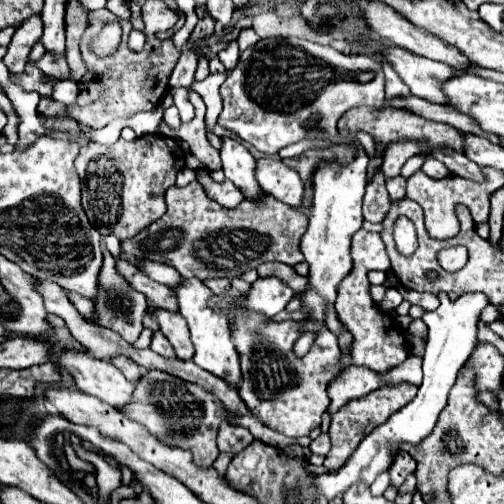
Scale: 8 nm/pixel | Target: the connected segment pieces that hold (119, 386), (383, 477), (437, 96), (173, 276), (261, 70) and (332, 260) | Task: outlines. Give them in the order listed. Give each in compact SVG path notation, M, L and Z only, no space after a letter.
M68 350L60 356L60 368L74 376L80 392L96 396L120 412L132 402L134 384L128 382L110 360L98 360L86 352Z
M382 472L371 484L370 491L375 496L381 496L388 486L390 486L390 476L388 476L388 472Z
M382 44L380 56L388 58L388 62L408 84L414 96L428 102L444 104L444 92L440 92L440 84L444 84L444 80L452 80L452 76L460 76L446 64L438 64L434 60L416 56L404 48L394 48L390 44Z
M142 262L142 264L138 264L150 278L154 278L154 280L158 280L158 282L162 282L162 284L166 284L166 286L170 286L170 288L174 288L176 284L180 284L180 280L184 280L172 266L168 266L168 264L154 264L154 262Z
M266 38L240 54L234 70L220 88L224 108L218 116L218 126L234 132L240 140L252 144L256 150L276 154L280 148L306 138L302 124L308 116L318 114L318 130L336 134L336 122L352 106L384 106L384 72L380 58L372 54L340 54L330 46L320 46L300 38Z
M360 146L360 156L352 160L352 164L336 164L324 162L316 166L316 174L312 174L312 206L310 206L310 224L306 234L302 236L302 254L310 264L310 288L304 294L298 294L302 300L302 310L308 312L308 318L324 320L326 304L336 300L338 284L348 276L352 270L350 258L350 242L352 236L362 228L362 198L366 188L366 166L368 154Z

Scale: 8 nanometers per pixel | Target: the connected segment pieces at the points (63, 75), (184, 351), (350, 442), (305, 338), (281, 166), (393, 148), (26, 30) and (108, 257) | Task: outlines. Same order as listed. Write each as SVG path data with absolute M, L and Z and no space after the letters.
M48 52L34 62L36 68L40 68L44 74L50 74L58 80L66 80L70 70L68 70L68 64L66 64L66 58L64 56L48 56Z
M154 308L154 316L160 324L160 330L164 332L164 336L170 340L174 352L176 352L176 358L180 360L192 360L192 340L188 336L188 326L186 326L186 320L176 312L168 312L168 310L160 310L160 308Z
M400 384L400 386L384 386L378 388L374 392L370 392L370 396L358 398L354 402L348 402L346 406L342 406L334 416L332 416L332 424L330 424L330 438L332 438L332 450L326 456L324 466L330 470L340 468L340 464L346 464L348 456L352 454L352 450L358 448L358 444L364 440L364 430L372 430L376 426L380 426L389 416L401 409L414 399L418 391L418 387L410 384Z
M310 332L302 334L302 336L298 338L298 342L294 344L294 352L296 352L296 356L304 356L304 354L310 350L312 342L314 342L314 334L310 334Z
M262 158L258 160L256 178L260 188L274 196L276 200L298 208L302 204L304 196L304 182L300 180L298 172L288 168L282 160L274 158Z
M398 140L398 144L390 144L382 156L382 172L386 180L400 176L404 162L416 154L420 154L420 144L416 144L416 140Z
M30 16L16 30L16 34L8 46L8 54L4 56L4 64L10 64L10 72L14 72L14 74L24 72L26 58L28 58L32 46L40 40L42 30L44 30L44 24L40 24L40 16Z
M104 250L104 260L102 260L102 268L100 268L100 276L98 276L98 284L100 284L100 292L94 298L94 314L98 318L98 324L102 328L110 328L114 332L118 332L126 342L136 342L136 338L142 332L142 318L144 312L148 308L148 302L144 298L142 292L136 292L118 272L116 272L116 258Z

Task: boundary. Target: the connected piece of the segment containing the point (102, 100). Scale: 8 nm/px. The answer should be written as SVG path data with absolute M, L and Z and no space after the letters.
M106 8L88 12L88 28L86 28L82 40L88 40L90 36L98 34L108 20L122 24L124 36L122 36L120 50L114 56L106 56L106 58L96 58L92 52L82 52L82 60L84 60L88 72L78 82L80 92L78 92L76 104L62 106L60 102L56 102L52 98L42 98L40 106L38 106L38 112L42 116L62 116L62 112L64 112L66 116L74 118L78 124L84 124L90 128L104 128L114 118L128 118L128 116L134 116L136 112L156 108L160 104L162 96L168 94L168 88L170 88L168 80L170 80L170 74L180 56L178 48L172 42L158 40L150 28L144 28L144 36L146 36L144 48L140 52L130 50L128 48L128 34L132 32L130 20L122 20L122 18L114 16L112 12L108 12Z

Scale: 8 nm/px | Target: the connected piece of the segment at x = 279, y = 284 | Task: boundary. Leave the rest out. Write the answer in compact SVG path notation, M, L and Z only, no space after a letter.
M266 276L252 284L252 290L246 298L244 312L262 312L266 316L274 316L294 298L294 290L278 276Z

